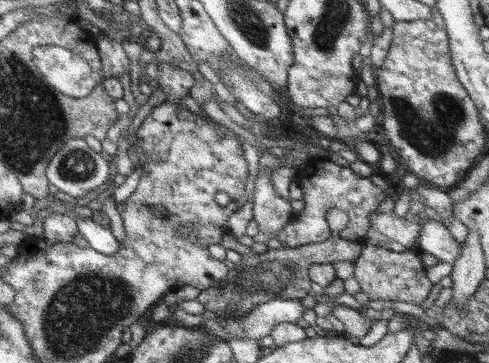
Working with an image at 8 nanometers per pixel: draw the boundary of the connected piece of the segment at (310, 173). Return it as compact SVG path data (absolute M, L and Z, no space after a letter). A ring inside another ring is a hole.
M313 158L307 166L303 166L297 172L297 186L303 190L303 210L293 214L289 224L275 236L275 240L283 248L317 244L317 242L325 242L327 238L331 238L329 224L325 220L325 214L331 208L337 208L347 216L347 224L341 230L339 238L345 242L353 242L353 244L365 242L365 234L369 230L369 218L373 216L375 208L387 198L379 188L375 188L369 182L369 178L361 178L353 174L353 170L349 168L339 168L333 162L319 160L319 158ZM321 184L327 184L327 186L321 186Z

